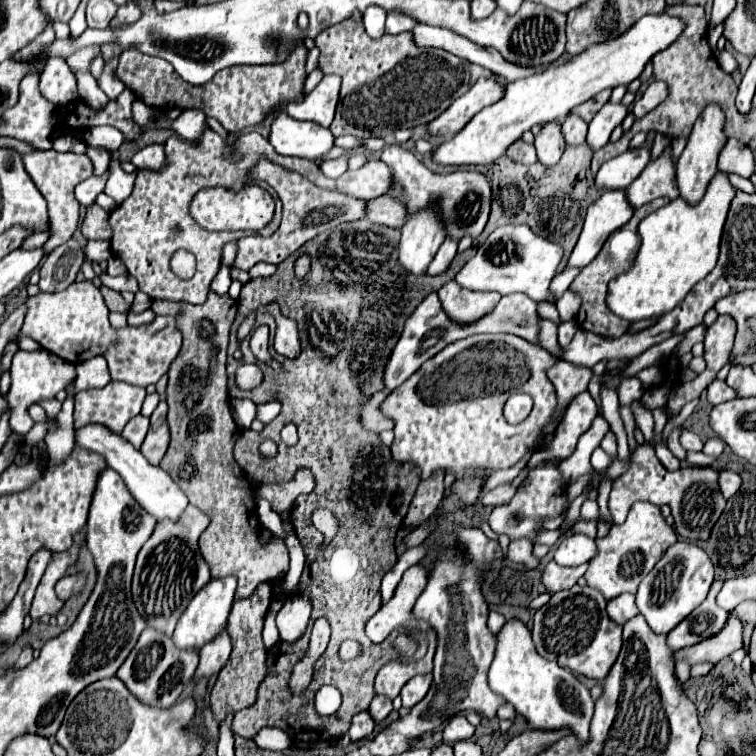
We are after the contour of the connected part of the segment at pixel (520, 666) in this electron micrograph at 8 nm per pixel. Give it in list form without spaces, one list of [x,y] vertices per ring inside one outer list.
[[[510,620],[498,632],[496,656],[488,671],[490,688],[510,702],[518,714],[526,718],[530,730],[562,730],[568,728],[582,744],[590,738],[590,720],[594,712],[594,700],[590,690],[578,682],[578,678],[560,668],[554,662],[542,658],[530,638],[530,630],[520,620]]]

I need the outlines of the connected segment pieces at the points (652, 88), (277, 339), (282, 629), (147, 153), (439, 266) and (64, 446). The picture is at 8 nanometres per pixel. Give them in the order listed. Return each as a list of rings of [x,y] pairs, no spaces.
[[[654,80],[654,82],[644,90],[642,98],[634,102],[634,108],[632,108],[634,118],[640,120],[642,116],[646,116],[646,114],[648,114],[650,110],[654,110],[666,96],[668,96],[668,86],[666,86],[664,82],[660,82],[660,80]]]
[[[280,318],[276,322],[276,336],[274,336],[274,350],[286,358],[300,356],[300,338],[298,338],[298,324],[288,318]]]
[[[296,594],[296,596],[288,597],[284,608],[276,616],[276,626],[278,626],[278,632],[280,632],[280,640],[288,642],[288,644],[296,642],[308,626],[311,611],[312,605],[308,596]]]
[[[152,144],[152,146],[146,146],[142,148],[140,152],[136,152],[132,156],[132,164],[136,168],[150,168],[150,170],[158,170],[162,168],[166,162],[166,156],[164,156],[164,146],[160,144]]]
[[[446,238],[444,244],[440,246],[440,250],[436,252],[434,260],[430,262],[428,274],[442,274],[448,268],[448,264],[452,262],[452,258],[456,256],[456,248],[458,248],[458,242],[452,238]]]
[[[66,398],[64,404],[62,404],[62,410],[58,412],[58,416],[54,418],[56,420],[56,426],[58,430],[52,430],[46,434],[44,442],[46,442],[46,448],[48,448],[48,456],[50,456],[50,462],[54,464],[60,464],[66,456],[70,456],[72,448],[74,448],[74,426],[72,426],[72,408],[74,408],[74,398]]]

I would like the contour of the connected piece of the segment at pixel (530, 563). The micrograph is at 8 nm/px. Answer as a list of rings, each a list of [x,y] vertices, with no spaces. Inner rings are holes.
[[[514,540],[508,546],[508,562],[512,564],[524,564],[528,570],[538,568],[540,558],[532,554],[532,542],[530,540]]]

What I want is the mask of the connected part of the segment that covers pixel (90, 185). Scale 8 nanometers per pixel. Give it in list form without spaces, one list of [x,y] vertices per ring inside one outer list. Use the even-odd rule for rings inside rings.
[[[109,169],[102,176],[92,176],[76,186],[76,199],[84,206],[90,208],[90,204],[96,204],[96,196],[104,190],[104,182],[108,180]]]

